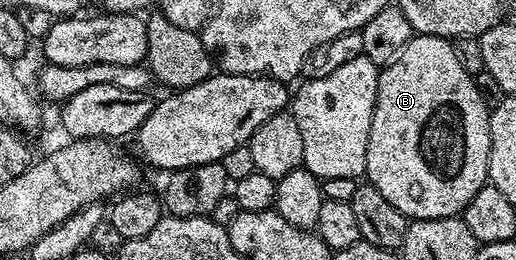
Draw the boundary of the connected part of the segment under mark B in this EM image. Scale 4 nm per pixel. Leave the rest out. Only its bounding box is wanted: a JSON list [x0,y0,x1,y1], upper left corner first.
[366,34,491,220]

